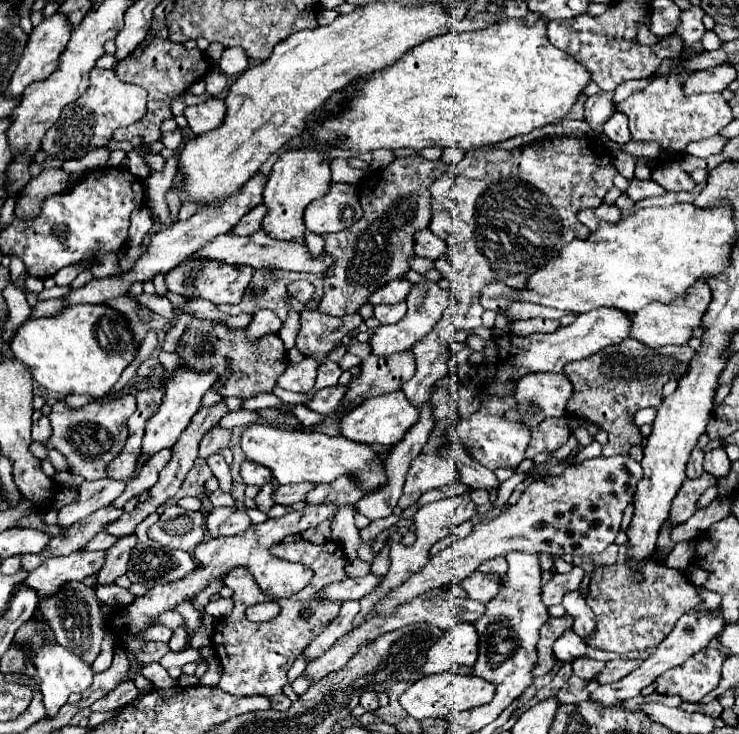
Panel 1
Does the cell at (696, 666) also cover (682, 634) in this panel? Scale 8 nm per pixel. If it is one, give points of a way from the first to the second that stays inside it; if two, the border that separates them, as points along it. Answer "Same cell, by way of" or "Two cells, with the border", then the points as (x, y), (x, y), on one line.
Two cells, with the border (654, 684), (664, 672), (676, 666), (681, 666), (696, 652), (708, 647)

